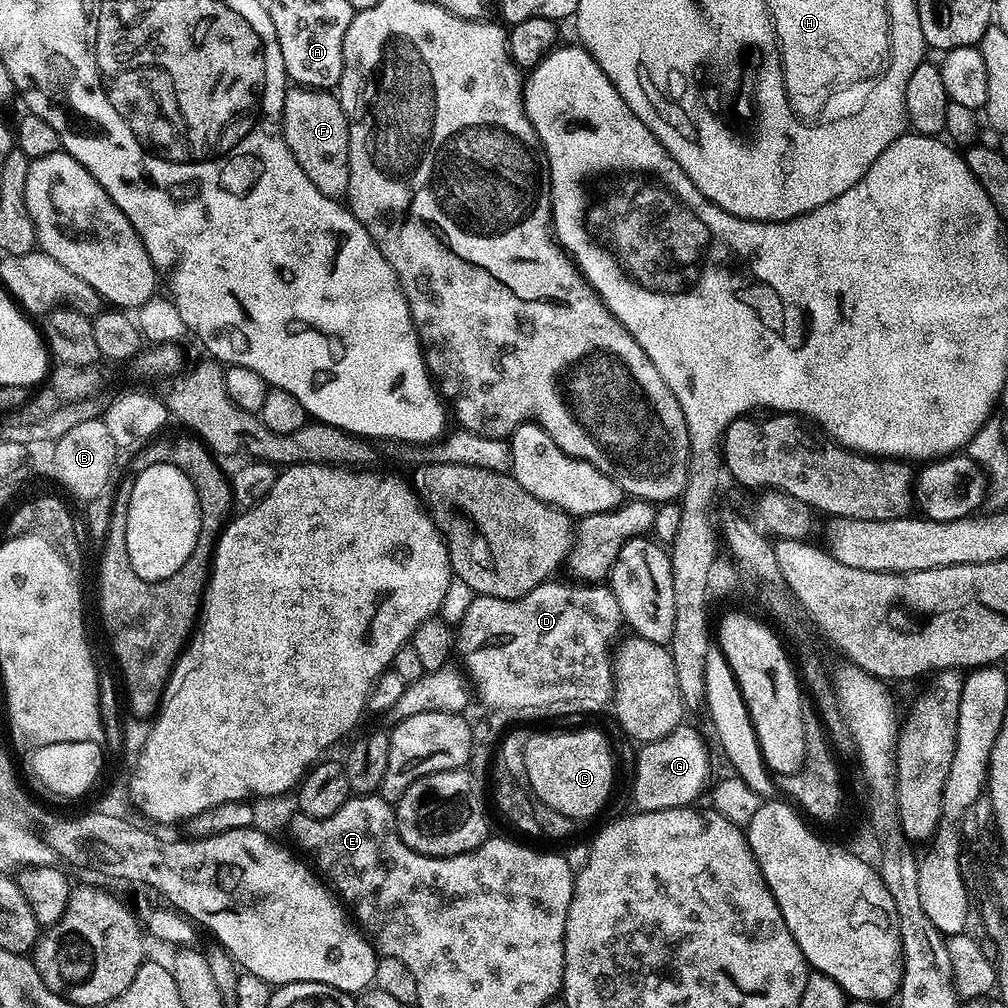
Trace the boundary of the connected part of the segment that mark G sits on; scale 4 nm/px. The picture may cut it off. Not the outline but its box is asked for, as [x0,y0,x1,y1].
[632,728,709,812]

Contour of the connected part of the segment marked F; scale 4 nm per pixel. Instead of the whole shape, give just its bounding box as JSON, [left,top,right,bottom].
[282,86,350,198]

